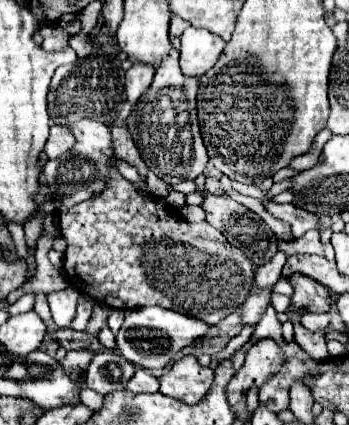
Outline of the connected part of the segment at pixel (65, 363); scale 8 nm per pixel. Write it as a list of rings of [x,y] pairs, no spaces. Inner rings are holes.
[[[78,350],[78,352],[68,352],[66,358],[60,364],[62,364],[62,368],[66,372],[70,372],[70,370],[86,370],[88,364],[90,364],[90,358],[92,358],[90,352]]]

